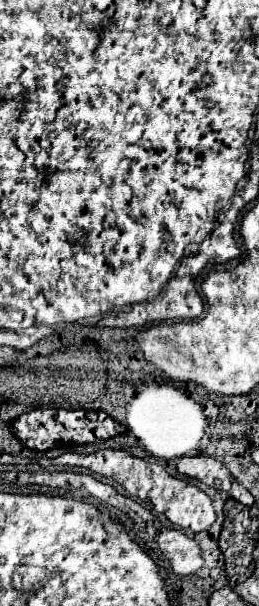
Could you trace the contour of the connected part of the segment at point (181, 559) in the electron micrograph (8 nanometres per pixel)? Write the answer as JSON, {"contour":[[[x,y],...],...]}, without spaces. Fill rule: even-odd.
{"contour":[[[158,527],[154,539],[158,541],[162,553],[170,559],[174,573],[192,575],[202,567],[200,547],[192,537],[180,533],[176,529]]]}

